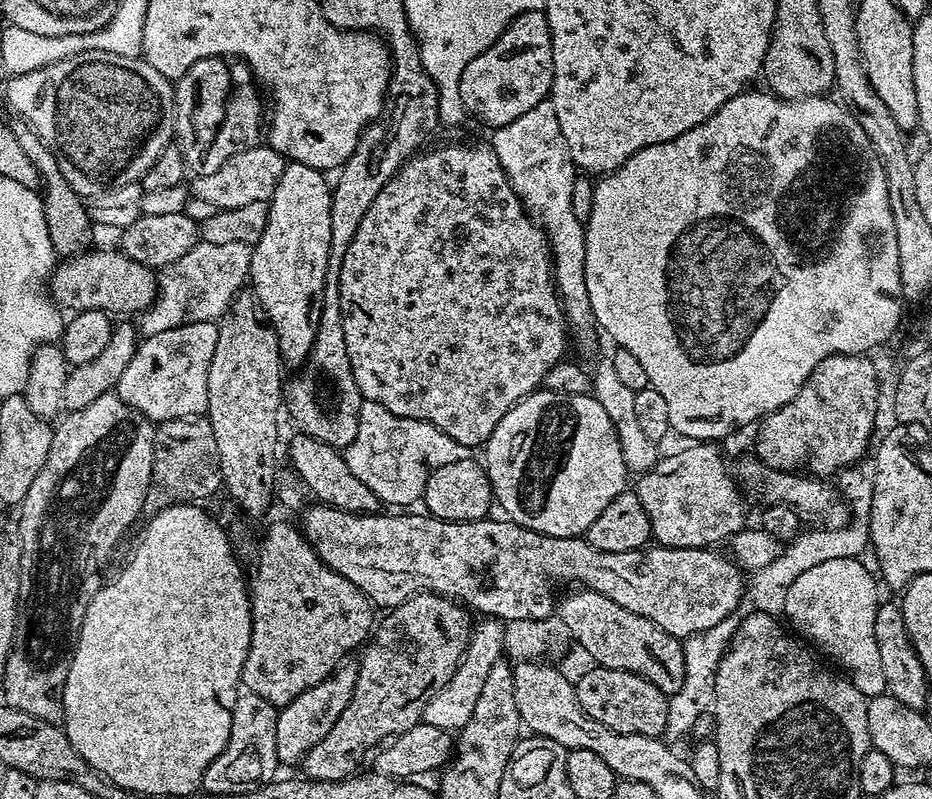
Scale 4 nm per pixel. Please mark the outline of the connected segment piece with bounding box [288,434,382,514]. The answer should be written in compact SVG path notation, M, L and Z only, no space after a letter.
M296 434L296 437L288 444L288 456L296 467L296 472L310 491L316 495L315 499L322 504L329 504L331 508L337 508L343 512L370 512L379 513L382 503L370 490L369 486L350 472L350 468L344 461L341 449L331 448L326 442L322 442L313 436Z

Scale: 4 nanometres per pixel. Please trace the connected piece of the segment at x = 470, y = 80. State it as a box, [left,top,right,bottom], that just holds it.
[462,11,554,130]

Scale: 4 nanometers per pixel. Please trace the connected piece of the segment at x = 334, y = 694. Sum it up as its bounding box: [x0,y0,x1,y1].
[276,663,358,765]

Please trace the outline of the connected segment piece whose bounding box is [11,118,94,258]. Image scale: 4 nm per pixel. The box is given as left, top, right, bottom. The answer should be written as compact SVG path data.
M19 118L13 119L11 125L14 138L18 138L18 146L22 146L23 152L30 157L30 162L34 162L34 168L40 175L46 230L50 234L50 242L57 257L79 256L81 252L89 251L91 244L88 243L92 240L94 225L88 216L87 203L76 193L74 186L70 186L66 178L62 178L62 170L58 170L58 158L54 158L44 139Z

